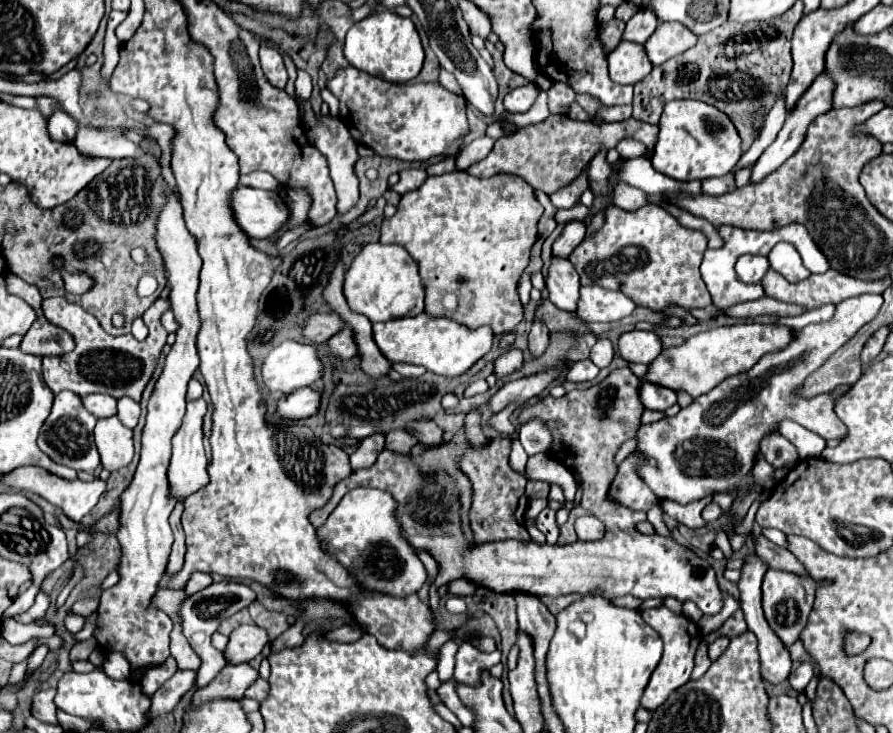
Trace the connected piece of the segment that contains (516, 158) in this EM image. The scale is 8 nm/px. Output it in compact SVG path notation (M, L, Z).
M549 115L541 123L519 129L517 133L513 133L513 137L497 139L493 151L477 165L471 165L467 173L475 177L513 173L521 175L527 183L535 185L535 189L553 193L559 187L571 183L599 151L609 151L617 147L621 139L637 139L645 143L649 149L653 149L657 143L657 133L659 133L657 125L637 121L633 117L625 121L595 123L595 121L575 121L569 119L567 115Z

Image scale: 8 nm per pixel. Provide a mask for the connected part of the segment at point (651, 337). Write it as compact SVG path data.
M627 331L619 337L619 355L629 363L645 363L649 365L661 353L661 339L649 331Z

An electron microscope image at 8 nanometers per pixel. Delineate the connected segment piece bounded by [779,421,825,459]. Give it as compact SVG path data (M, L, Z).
M783 421L779 425L779 431L785 439L789 439L799 453L799 459L809 459L809 457L819 457L821 451L825 449L825 439L819 437L817 433L811 433L809 429L793 423L793 421Z

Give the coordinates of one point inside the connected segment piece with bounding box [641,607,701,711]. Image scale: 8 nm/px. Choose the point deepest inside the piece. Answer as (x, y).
(681, 636)

